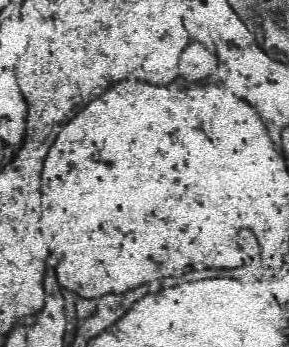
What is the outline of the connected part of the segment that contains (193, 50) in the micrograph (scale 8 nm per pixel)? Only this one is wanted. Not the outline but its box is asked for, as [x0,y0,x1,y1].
[179,43,211,81]

